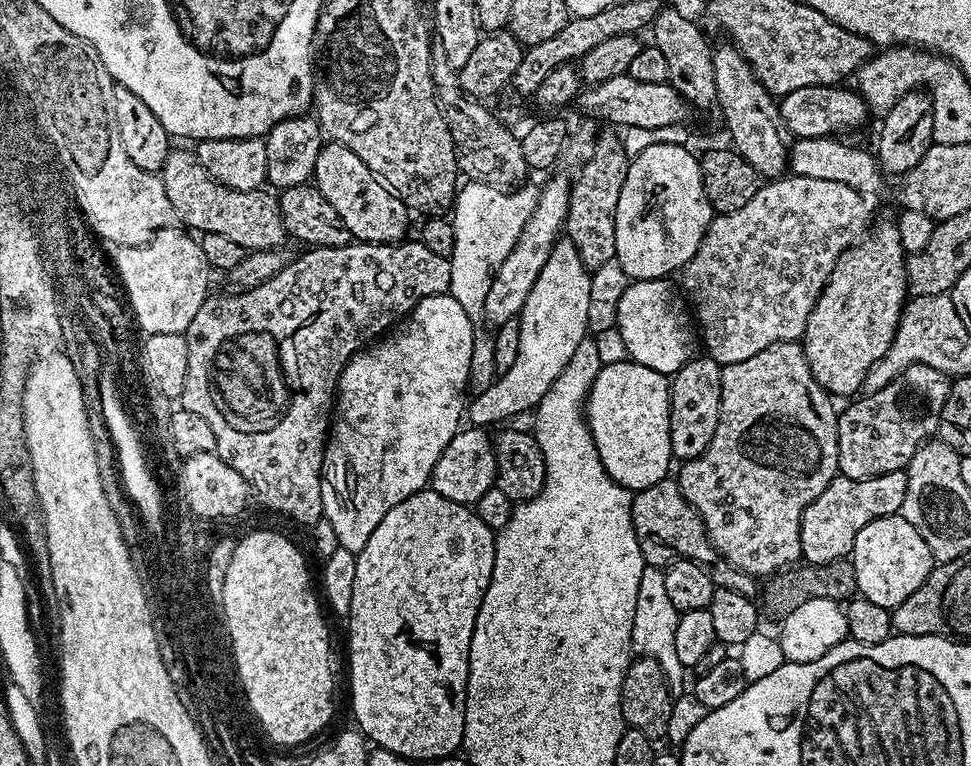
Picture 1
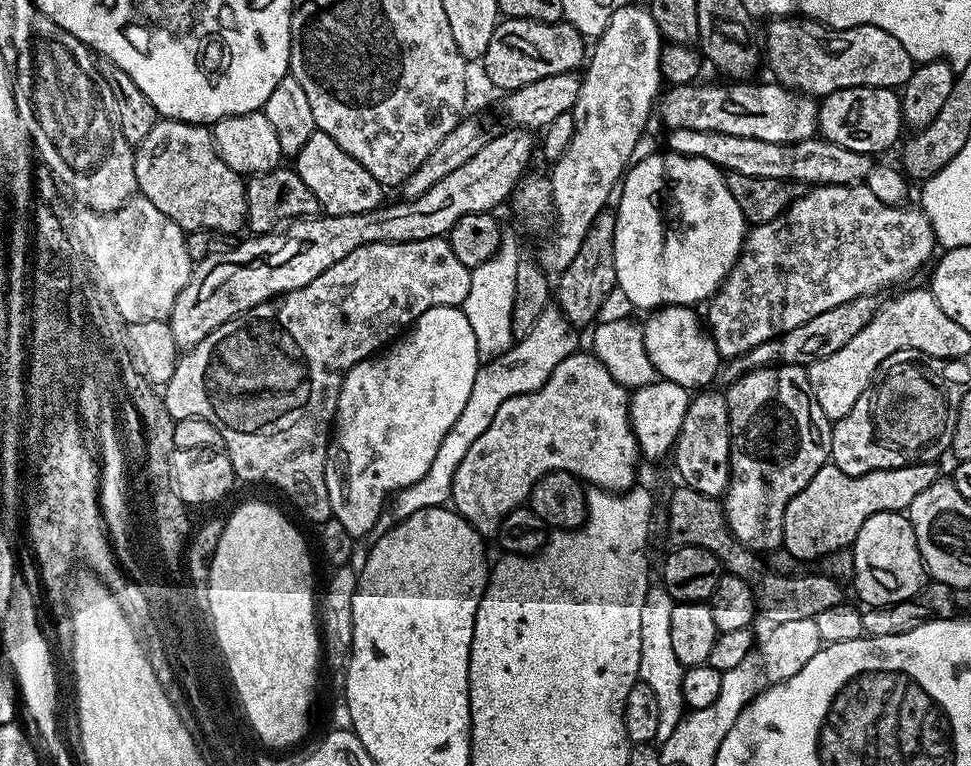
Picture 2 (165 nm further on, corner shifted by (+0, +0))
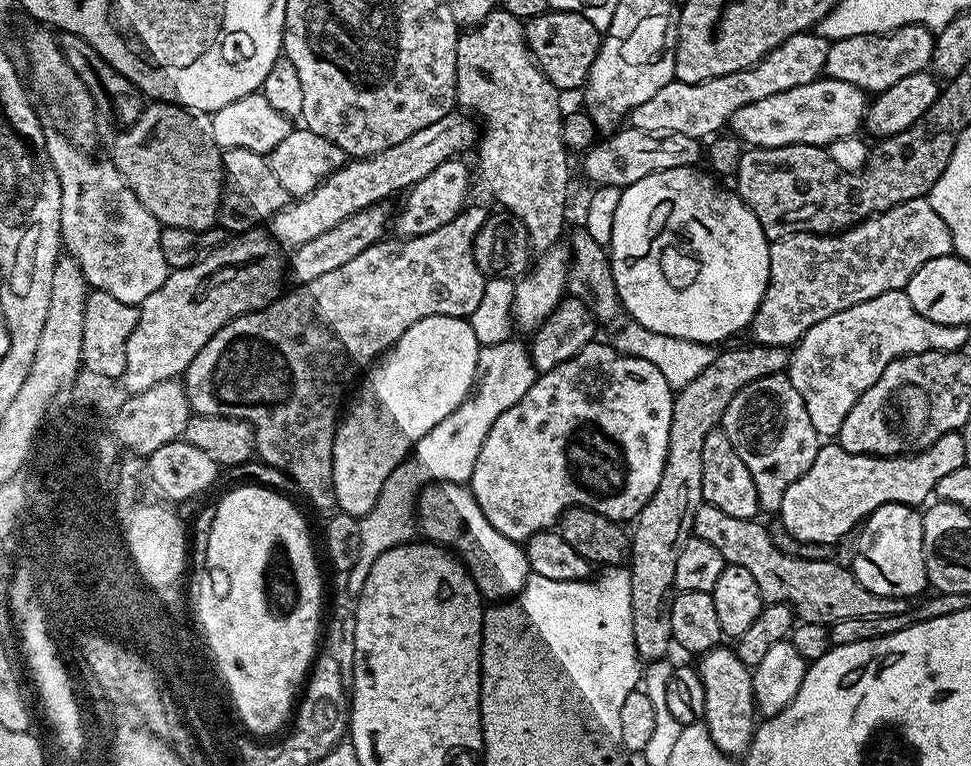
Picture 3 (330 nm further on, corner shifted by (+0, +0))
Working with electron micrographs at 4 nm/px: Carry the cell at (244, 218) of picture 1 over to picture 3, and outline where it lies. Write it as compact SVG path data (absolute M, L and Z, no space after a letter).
M152 102L145 107L134 126L123 129L117 136L120 137L112 144L110 159L142 206L146 206L161 225L186 226L190 230L204 232L217 223L224 185L224 157L218 142L214 142L214 126L209 113L194 112L181 104Z

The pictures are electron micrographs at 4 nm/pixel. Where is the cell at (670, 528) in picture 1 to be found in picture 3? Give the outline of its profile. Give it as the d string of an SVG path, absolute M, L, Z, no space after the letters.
M703 503L698 506L694 514L692 536L702 538L702 542L710 542L710 546L719 550L725 562L750 570L750 574L754 574L754 582L758 582L758 590L765 604L789 604L803 623L831 626L842 622L842 618L893 616L908 611L910 604L907 599L899 596L883 596L866 590L866 586L862 586L862 582L858 582L858 578L852 573L851 567L843 563L836 560L807 560L806 558L794 558L790 554L782 554L782 550L774 546L767 527L760 523L759 519L733 518L723 510L718 510L718 506Z

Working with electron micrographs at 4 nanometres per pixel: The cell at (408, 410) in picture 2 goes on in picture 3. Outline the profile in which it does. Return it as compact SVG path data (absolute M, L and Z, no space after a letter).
M431 316L422 318L422 322L414 322L414 326L410 326L410 330L406 330L406 334L402 334L402 338L398 338L398 342L367 369L366 375L359 381L356 401L349 412L347 409L343 413L334 438L332 465L339 511L359 518L371 510L374 502L378 502L378 494L386 478L390 478L396 467L408 459L416 443L426 438L426 434L430 434L442 418L454 414L454 410L469 399L477 383L476 367L480 364L480 353L481 344L465 317Z

